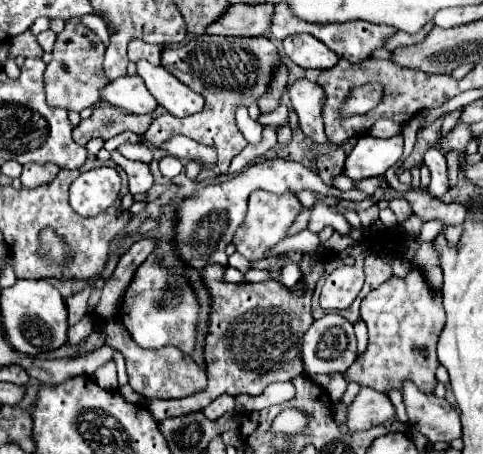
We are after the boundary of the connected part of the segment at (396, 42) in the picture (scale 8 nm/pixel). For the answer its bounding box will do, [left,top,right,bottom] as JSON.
[384,22,432,50]

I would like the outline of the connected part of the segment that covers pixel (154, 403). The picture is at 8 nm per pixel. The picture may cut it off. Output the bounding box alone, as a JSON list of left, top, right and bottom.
[146,254,326,420]

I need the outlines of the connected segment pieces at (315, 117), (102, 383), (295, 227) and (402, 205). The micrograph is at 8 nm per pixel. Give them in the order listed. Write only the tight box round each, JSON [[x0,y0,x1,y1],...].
[[288,80,326,144],[94,360,118,390],[288,208,312,234],[390,198,412,222]]

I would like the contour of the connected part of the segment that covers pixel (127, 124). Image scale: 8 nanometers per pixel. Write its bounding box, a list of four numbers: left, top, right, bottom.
[72,106,152,146]

